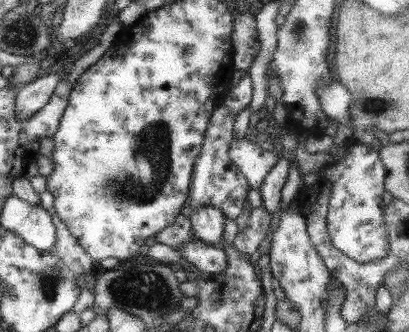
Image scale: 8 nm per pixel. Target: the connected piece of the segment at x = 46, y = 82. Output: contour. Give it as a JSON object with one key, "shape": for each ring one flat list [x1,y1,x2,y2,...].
{"shape":[[60,69,49,75,38,77,36,81,24,86,17,94,16,100,16,114,19,120,30,119,42,110,52,99,60,79,66,77,66,74,68,71]]}

